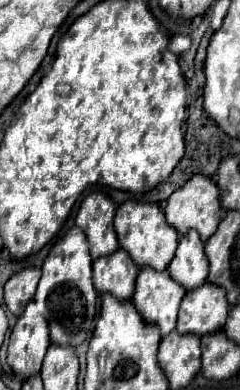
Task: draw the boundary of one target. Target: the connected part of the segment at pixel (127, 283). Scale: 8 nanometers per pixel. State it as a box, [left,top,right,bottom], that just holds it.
[94,249,138,299]

